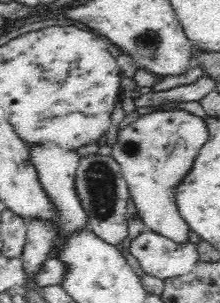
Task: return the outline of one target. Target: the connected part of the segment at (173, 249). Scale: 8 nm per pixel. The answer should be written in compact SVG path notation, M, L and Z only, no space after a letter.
M154 231L141 232L125 247L147 275L160 279L190 274L200 261L196 244L176 244L169 238L154 234Z

